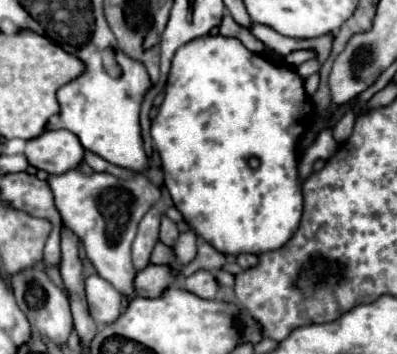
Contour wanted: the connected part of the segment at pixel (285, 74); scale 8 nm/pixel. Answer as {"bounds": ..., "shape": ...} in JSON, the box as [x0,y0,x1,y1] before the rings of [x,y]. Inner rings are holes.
{"bounds":[151,35,311,255],"shape":[[[205,35],[205,37],[197,37],[185,45],[181,45],[181,49],[177,49],[173,61],[171,61],[171,71],[167,77],[167,85],[165,85],[165,99],[159,107],[157,117],[151,123],[151,137],[155,143],[155,149],[161,157],[161,169],[163,169],[163,183],[175,203],[175,207],[181,211],[183,219],[193,227],[193,231],[203,237],[209,245],[213,245],[219,253],[223,255],[241,255],[241,253],[267,253],[269,249],[281,249],[281,245],[285,245],[285,241],[289,241],[289,237],[297,231],[297,225],[301,221],[301,213],[303,213],[303,193],[301,193],[301,179],[299,179],[299,151],[297,151],[297,143],[303,135],[303,131],[307,129],[307,121],[311,117],[305,119],[305,103],[311,103],[311,97],[305,91],[305,81],[301,79],[301,75],[287,65],[275,65],[273,61],[257,55],[257,53],[249,53],[249,49],[245,49],[245,45],[241,45],[241,41],[237,41],[235,37],[221,37],[221,35]]]}

